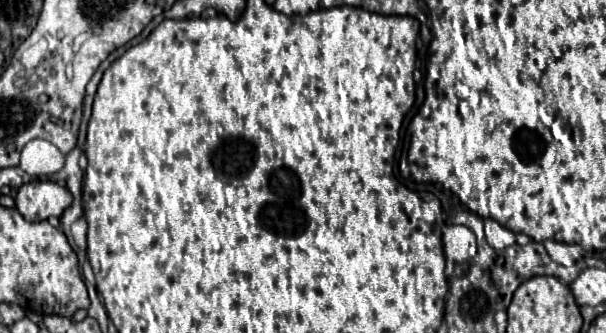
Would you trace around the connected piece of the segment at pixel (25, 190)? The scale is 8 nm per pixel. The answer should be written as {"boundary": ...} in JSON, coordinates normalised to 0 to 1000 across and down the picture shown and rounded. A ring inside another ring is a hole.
{"boundary":[[[53,541],[46,553],[36,553],[26,583],[26,631],[46,667],[79,661],[86,649],[99,655],[116,613],[119,613],[116,571],[83,541],[73,547]]]}

